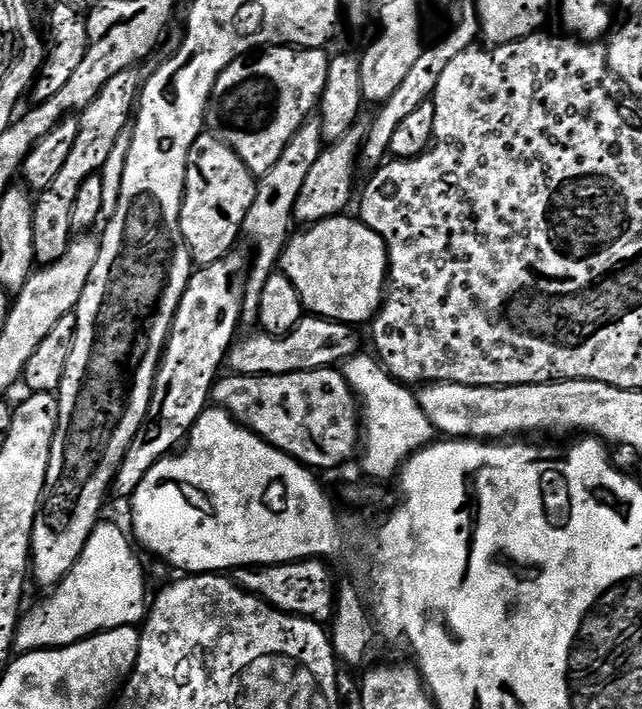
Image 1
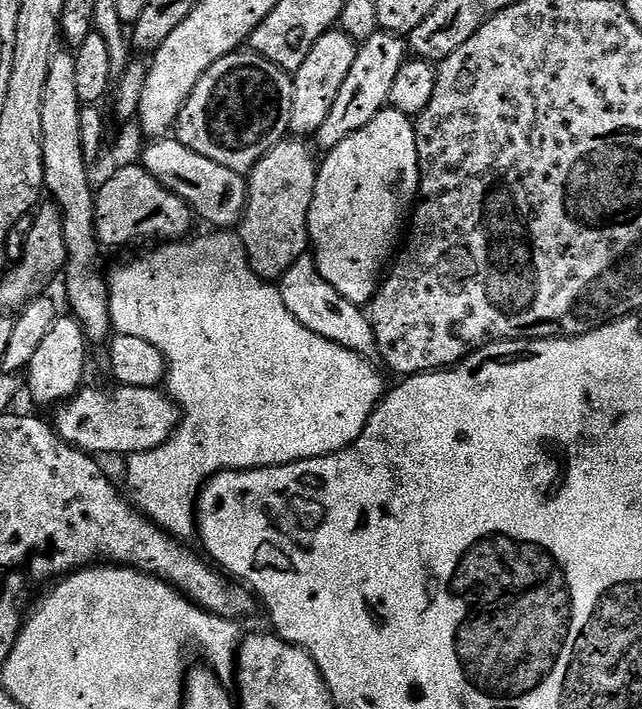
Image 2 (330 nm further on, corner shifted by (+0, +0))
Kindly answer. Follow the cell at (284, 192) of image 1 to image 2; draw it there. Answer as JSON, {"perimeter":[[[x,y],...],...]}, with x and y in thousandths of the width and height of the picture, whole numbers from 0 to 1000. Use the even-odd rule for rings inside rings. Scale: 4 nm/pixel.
{"perimeter":[[[519,42],[502,48],[495,59],[489,59],[483,76],[477,76],[477,87],[464,93],[455,107],[455,154],[452,155],[450,188],[480,189],[492,188],[508,172],[508,161],[514,161],[514,150],[520,150],[526,131],[533,128],[533,116],[539,116],[539,104],[545,104],[545,93],[551,93],[556,58],[545,55],[537,45]]]}

